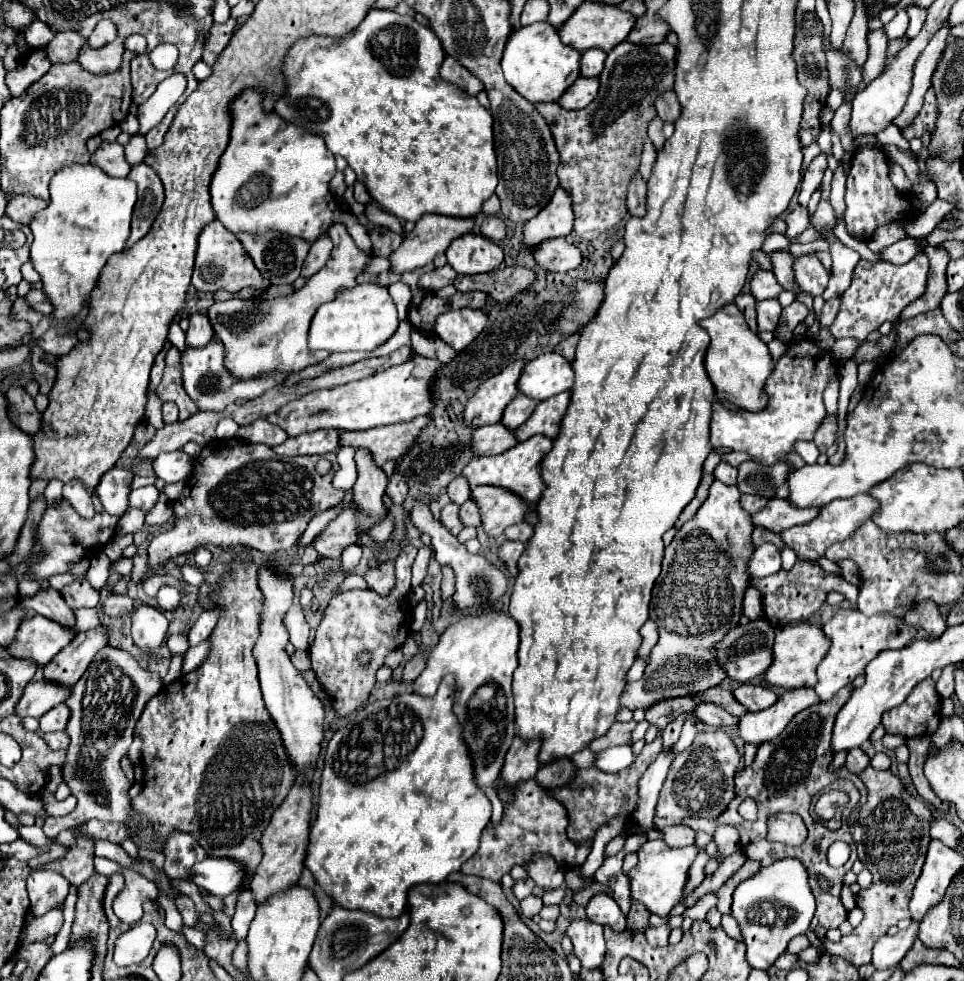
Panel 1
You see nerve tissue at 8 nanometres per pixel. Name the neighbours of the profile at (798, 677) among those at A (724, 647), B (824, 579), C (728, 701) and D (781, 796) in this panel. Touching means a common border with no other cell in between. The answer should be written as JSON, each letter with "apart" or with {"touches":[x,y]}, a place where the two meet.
{"A":{"touches":[772,653]},"B":{"touches":[793,624]},"C":"apart","D":"apart"}

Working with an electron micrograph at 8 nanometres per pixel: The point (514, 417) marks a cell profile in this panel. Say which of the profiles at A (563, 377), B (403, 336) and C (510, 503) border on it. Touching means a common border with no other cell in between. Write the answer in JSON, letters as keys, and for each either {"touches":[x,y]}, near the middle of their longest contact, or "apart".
{"A":{"touches":[529,397]},"B":"apart","C":"apart"}

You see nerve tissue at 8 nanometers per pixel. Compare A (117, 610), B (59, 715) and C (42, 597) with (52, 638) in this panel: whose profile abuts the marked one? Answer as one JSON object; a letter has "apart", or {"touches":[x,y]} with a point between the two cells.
{"A":"apart","B":"apart","C":{"touches":[56,622]}}

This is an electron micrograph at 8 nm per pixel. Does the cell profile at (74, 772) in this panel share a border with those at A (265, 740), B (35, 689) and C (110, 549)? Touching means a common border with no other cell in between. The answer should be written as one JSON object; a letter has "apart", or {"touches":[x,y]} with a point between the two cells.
{"A":{"touches":[143,709]},"B":{"touches":[68,696]},"C":"apart"}

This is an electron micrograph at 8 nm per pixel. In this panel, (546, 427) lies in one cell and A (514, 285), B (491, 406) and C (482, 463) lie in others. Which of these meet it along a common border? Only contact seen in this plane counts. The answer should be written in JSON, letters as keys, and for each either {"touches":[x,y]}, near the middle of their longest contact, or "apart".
{"A":"apart","B":"apart","C":{"touches":[536,434]}}

